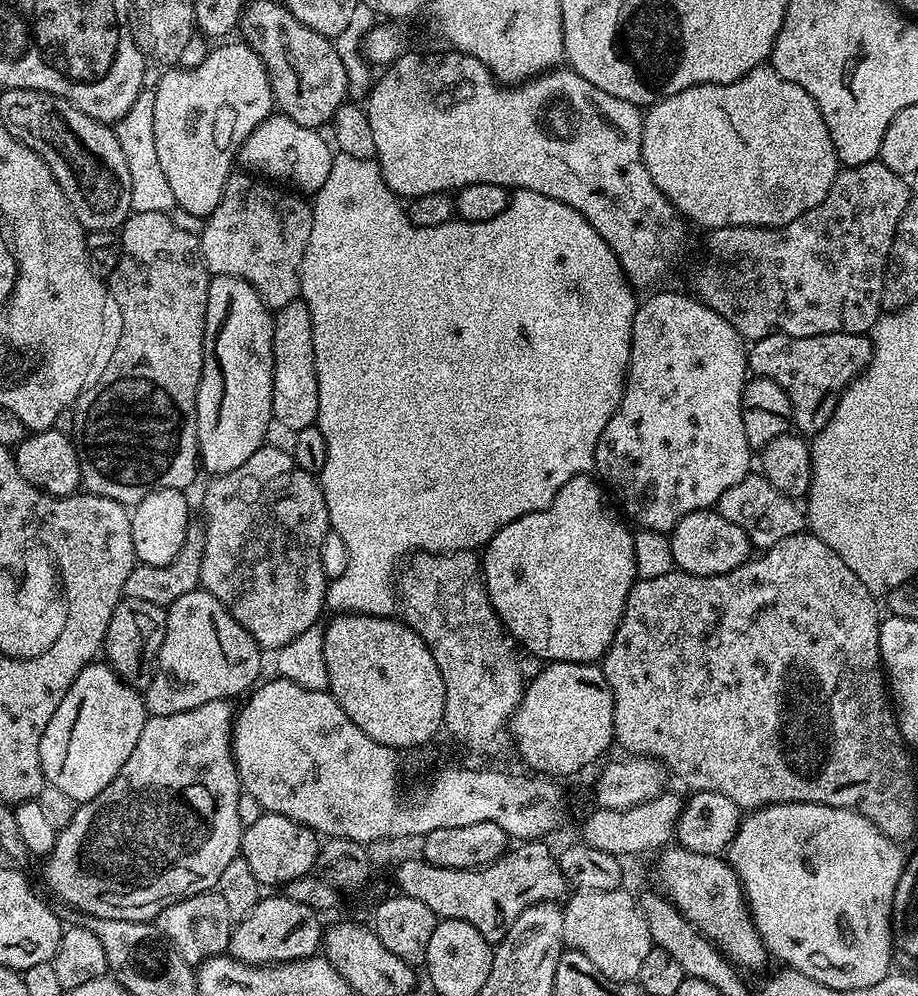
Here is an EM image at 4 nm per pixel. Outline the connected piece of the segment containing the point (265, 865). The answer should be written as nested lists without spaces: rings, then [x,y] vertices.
[[[265,812],[262,818],[258,818],[258,822],[254,822],[254,826],[243,829],[240,837],[240,851],[262,886],[283,886],[294,878],[309,875],[317,867],[320,846],[321,841],[317,833],[282,814],[273,812]]]

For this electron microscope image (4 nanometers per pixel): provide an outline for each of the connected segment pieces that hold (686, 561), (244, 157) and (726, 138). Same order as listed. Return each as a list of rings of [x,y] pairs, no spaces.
[[[718,510],[686,514],[686,518],[679,520],[672,529],[668,541],[674,554],[675,567],[681,572],[689,572],[695,576],[726,574],[745,564],[754,552],[754,545],[749,542],[742,526],[734,526],[734,522],[722,518]]]
[[[273,114],[247,136],[237,152],[237,163],[251,175],[280,184],[284,182],[283,185],[304,194],[314,194],[326,182],[334,160],[333,147],[322,135],[321,131],[300,126],[286,115]]]
[[[761,66],[750,70],[741,80],[729,84],[699,84],[690,86],[678,94],[665,100],[659,100],[643,113],[644,129],[642,130],[642,158],[646,162],[646,170],[650,170],[650,178],[654,178],[654,186],[662,190],[662,194],[673,204],[681,216],[693,225],[701,224],[704,230],[713,228],[780,228],[784,224],[794,222],[806,210],[814,210],[822,198],[830,190],[838,171],[838,161],[834,142],[830,142],[830,130],[826,130],[826,122],[810,94],[802,90],[794,82],[782,78],[770,66]]]

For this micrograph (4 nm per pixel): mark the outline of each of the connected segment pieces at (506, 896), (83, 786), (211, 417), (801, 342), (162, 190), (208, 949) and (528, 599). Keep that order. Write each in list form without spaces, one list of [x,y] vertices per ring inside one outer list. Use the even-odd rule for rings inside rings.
[[[543,839],[517,843],[516,849],[505,851],[484,868],[434,866],[422,858],[404,860],[396,868],[396,884],[400,887],[397,889],[399,895],[430,906],[440,920],[470,922],[482,938],[498,942],[522,910],[544,901],[559,901],[559,896],[565,895],[566,881],[557,853],[544,844],[547,843]]]
[[[93,662],[74,678],[70,690],[66,690],[66,698],[58,702],[58,710],[54,710],[54,718],[46,722],[46,730],[40,743],[40,761],[44,771],[44,779],[52,784],[68,800],[76,800],[77,805],[98,798],[114,778],[126,766],[126,758],[134,754],[134,746],[138,746],[138,738],[142,734],[142,726],[146,719],[144,697],[131,684],[124,681],[107,662]]]
[[[212,276],[208,281],[208,297],[206,298],[206,326],[204,327],[204,365],[202,366],[202,378],[198,386],[198,394],[196,395],[196,433],[198,434],[198,446],[200,447],[199,463],[208,472],[212,472],[213,477],[222,474],[230,474],[230,470],[238,470],[238,466],[242,466],[242,462],[246,462],[246,458],[250,458],[250,454],[254,454],[260,448],[265,447],[266,440],[264,435],[268,432],[268,427],[273,427],[272,418],[272,391],[274,390],[274,326],[272,321],[273,313],[262,302],[262,298],[254,290],[254,286],[250,286],[250,282],[239,280],[233,276]]]
[[[773,332],[770,336],[764,336],[762,339],[755,341],[747,349],[748,354],[748,370],[752,376],[765,376],[774,382],[778,382],[778,386],[782,386],[782,390],[786,390],[786,398],[790,398],[790,406],[792,407],[792,422],[797,433],[803,434],[805,437],[815,437],[817,432],[823,430],[830,422],[830,418],[834,414],[834,410],[840,401],[840,393],[852,383],[853,379],[860,375],[867,368],[868,363],[872,360],[872,342],[867,335],[857,334],[854,332],[835,332],[834,334],[818,334],[817,336],[785,336],[783,332]]]
[[[154,91],[140,92],[138,98],[134,98],[134,106],[130,106],[124,117],[116,121],[114,131],[118,146],[122,146],[122,155],[126,158],[126,167],[130,169],[132,212],[171,213],[176,207],[176,199],[170,191],[170,181],[158,163],[158,149],[154,143]]]
[[[217,890],[199,892],[193,896],[184,896],[181,900],[174,900],[156,915],[154,923],[177,948],[182,958],[193,966],[199,966],[215,956],[225,955],[234,927],[229,907]]]
[[[588,474],[570,478],[570,482],[558,490],[549,508],[526,514],[502,526],[482,552],[484,585],[498,618],[517,645],[521,649],[524,647],[525,653],[537,656],[541,662],[561,660],[594,664],[603,661],[618,630],[626,598],[638,579],[633,529],[610,503],[605,489],[592,478]]]

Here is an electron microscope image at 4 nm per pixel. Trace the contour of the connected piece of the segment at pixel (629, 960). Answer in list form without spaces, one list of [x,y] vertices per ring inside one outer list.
[[[623,887],[614,890],[573,891],[567,897],[568,905],[563,905],[564,921],[562,934],[564,944],[571,951],[586,954],[602,974],[611,980],[636,980],[638,970],[642,970],[642,961],[654,947],[650,938],[650,926],[646,926],[646,918],[640,909],[639,899],[624,892]]]

